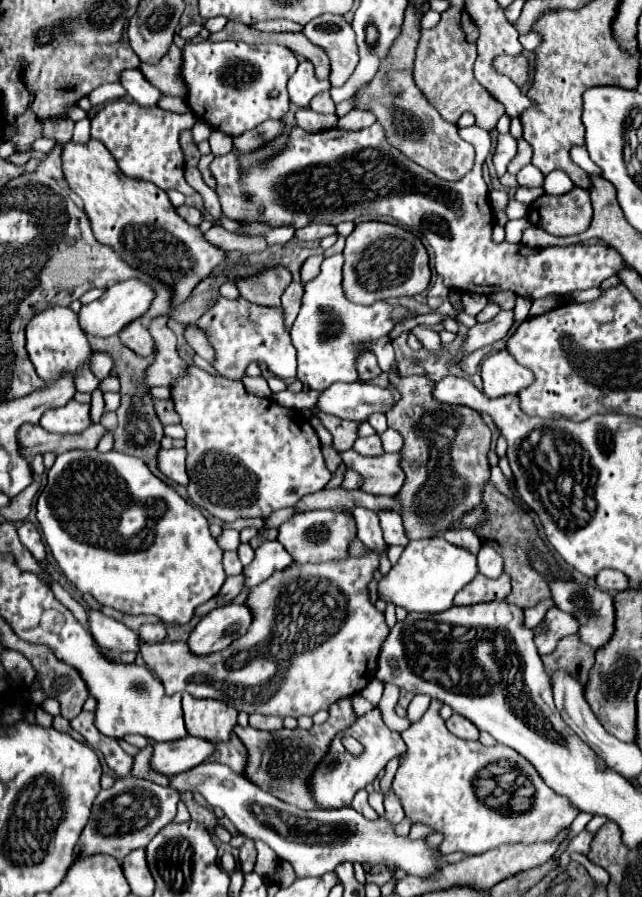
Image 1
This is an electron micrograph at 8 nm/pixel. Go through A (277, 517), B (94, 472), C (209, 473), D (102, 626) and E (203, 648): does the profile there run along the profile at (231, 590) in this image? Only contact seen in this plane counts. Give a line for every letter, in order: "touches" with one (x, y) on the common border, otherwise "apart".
A: apart
B: touches (212, 598)
C: apart
D: apart
E: touches (220, 606)

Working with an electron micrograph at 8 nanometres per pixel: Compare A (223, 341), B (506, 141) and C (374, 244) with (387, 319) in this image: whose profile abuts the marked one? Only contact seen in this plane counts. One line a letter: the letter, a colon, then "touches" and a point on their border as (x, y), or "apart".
A: touches (296, 353)
B: apart
C: touches (343, 291)

